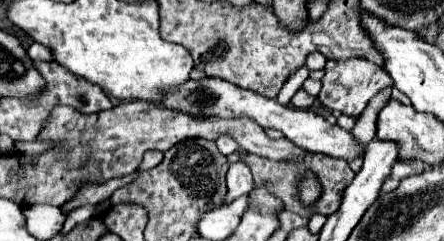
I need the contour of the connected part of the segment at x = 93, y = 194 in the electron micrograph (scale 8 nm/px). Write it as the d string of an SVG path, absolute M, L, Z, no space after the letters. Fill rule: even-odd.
M121 177L121 179L109 179L107 183L99 183L99 185L83 185L81 191L77 193L75 199L71 199L69 203L63 205L63 209L75 209L81 205L91 205L91 203L101 203L105 199L109 199L113 195L115 189L131 183L133 177Z

